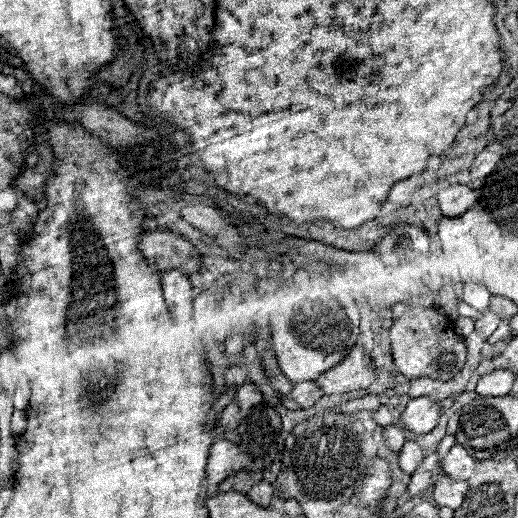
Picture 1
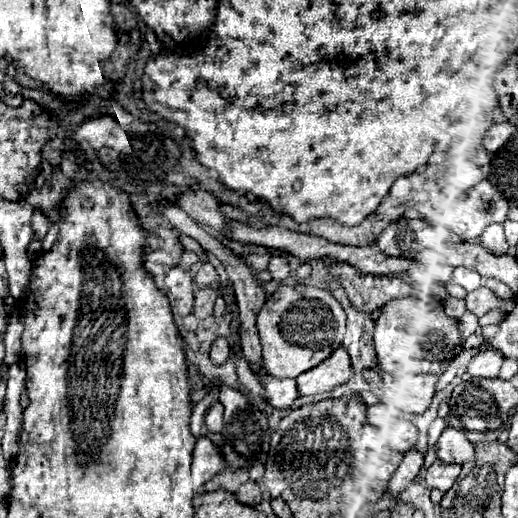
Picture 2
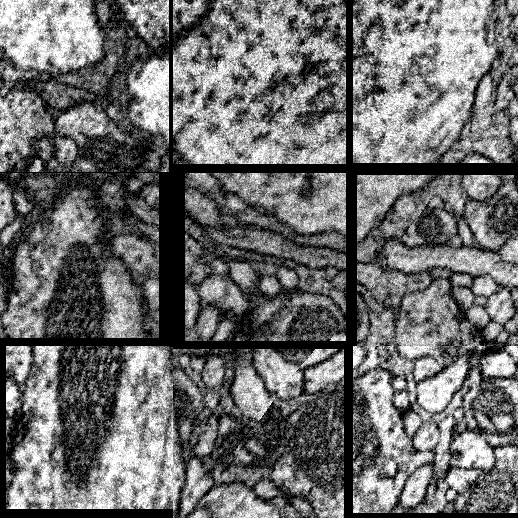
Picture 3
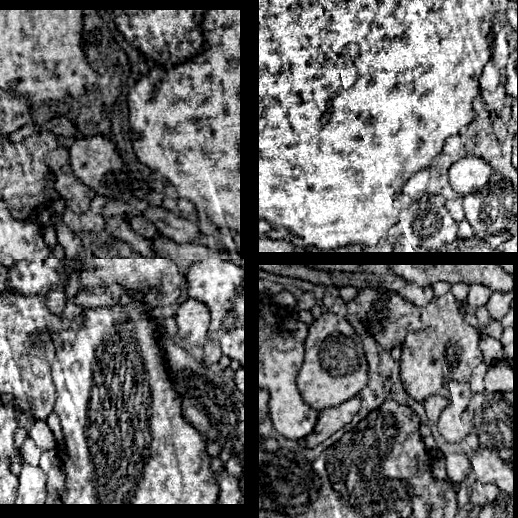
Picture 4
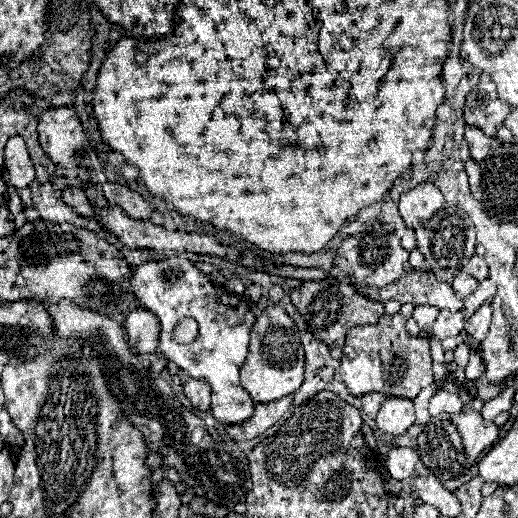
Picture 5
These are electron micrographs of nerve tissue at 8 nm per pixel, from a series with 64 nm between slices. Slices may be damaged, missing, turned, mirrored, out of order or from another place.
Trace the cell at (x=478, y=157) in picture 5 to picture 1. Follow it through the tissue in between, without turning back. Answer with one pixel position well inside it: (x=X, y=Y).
(x=486, y=162)

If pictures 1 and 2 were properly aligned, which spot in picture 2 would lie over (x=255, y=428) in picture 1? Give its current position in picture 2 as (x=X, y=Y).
(x=241, y=427)

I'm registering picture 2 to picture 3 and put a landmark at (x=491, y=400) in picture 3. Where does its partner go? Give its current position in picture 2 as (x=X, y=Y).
(x=474, y=398)

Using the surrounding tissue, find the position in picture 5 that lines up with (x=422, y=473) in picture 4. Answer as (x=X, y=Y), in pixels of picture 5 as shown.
(x=359, y=471)

